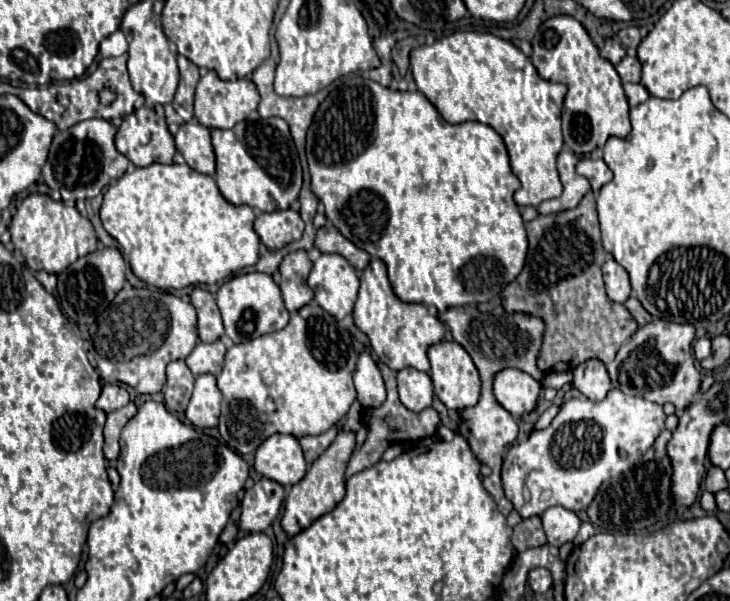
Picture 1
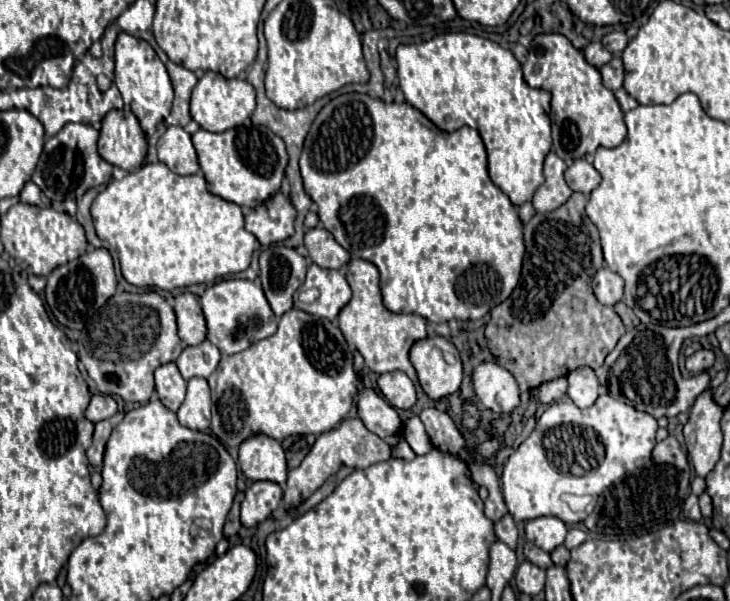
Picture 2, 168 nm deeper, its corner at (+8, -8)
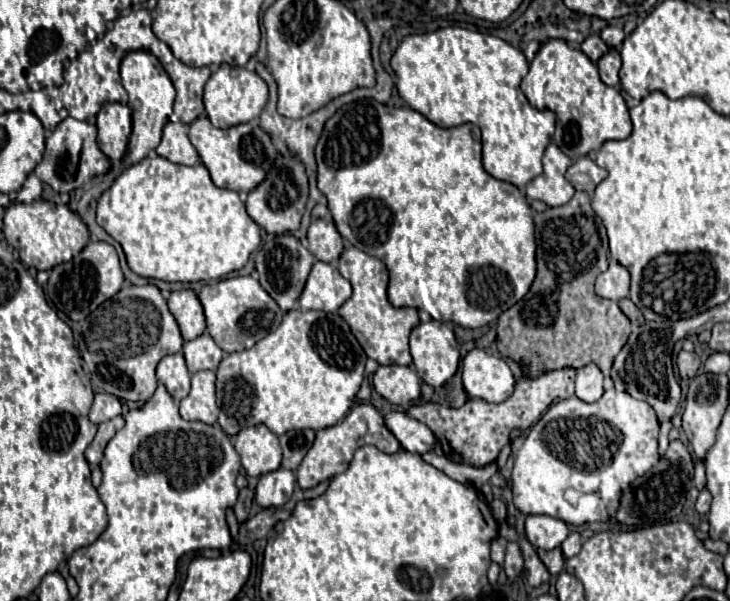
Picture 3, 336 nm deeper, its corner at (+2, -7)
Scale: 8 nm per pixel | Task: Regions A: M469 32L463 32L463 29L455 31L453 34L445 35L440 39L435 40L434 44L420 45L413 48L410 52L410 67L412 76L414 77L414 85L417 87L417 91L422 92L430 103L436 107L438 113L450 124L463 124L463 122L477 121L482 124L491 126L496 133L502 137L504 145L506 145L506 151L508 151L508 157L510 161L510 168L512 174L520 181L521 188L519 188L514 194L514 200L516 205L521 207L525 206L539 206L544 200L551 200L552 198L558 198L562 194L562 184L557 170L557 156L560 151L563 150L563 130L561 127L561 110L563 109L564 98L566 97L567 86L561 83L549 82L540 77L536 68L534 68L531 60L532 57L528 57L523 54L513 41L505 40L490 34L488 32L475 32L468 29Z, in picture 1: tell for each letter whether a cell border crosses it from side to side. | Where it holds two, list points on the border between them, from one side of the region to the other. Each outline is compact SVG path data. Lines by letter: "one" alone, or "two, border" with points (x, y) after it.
A: one

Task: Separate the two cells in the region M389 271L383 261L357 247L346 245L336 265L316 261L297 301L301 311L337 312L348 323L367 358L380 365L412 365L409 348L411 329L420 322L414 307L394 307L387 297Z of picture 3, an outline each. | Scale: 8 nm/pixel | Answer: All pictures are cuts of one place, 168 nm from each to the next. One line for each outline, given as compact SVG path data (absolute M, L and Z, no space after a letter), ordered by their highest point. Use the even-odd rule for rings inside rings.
M346 245L336 266L338 272L352 285L352 296L339 307L337 313L348 323L367 358L385 366L411 366L409 335L411 329L420 322L419 310L414 307L394 307L390 304L387 297L389 271L384 262L357 247Z
M316 261L308 274L302 294L298 298L297 309L304 312L310 310L324 311L326 313L337 312L339 307L351 296L352 285L348 279L338 272L337 266L324 263L324 261Z

